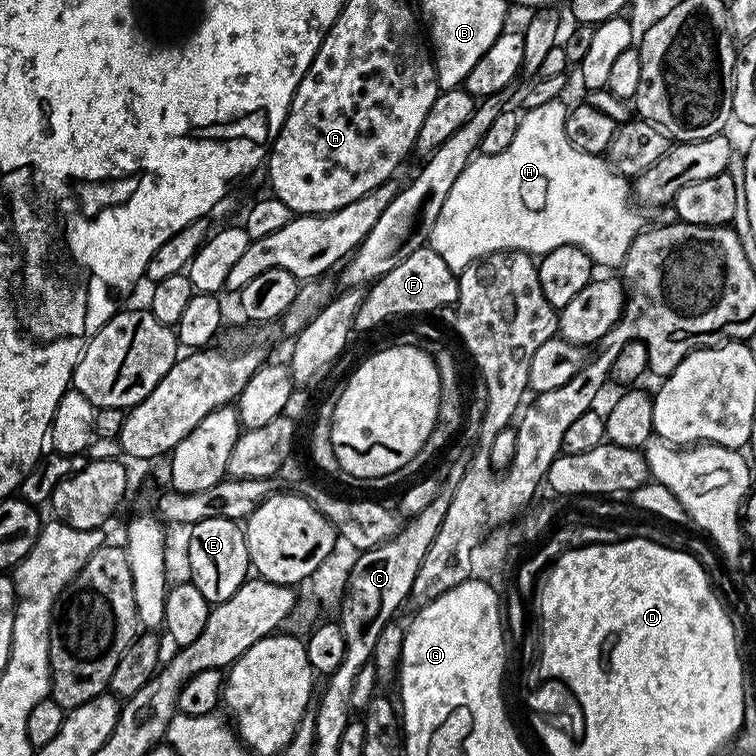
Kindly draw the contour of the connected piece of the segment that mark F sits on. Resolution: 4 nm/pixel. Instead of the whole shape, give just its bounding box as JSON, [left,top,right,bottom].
[355,246,459,332]

